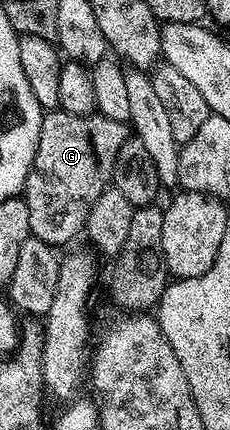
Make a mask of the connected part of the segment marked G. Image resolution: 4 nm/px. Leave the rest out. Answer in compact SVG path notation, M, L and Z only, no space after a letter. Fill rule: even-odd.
M60 108L44 111L35 160L23 191L27 213L31 215L30 235L54 248L80 235L95 200L110 189L115 156L130 137L126 123L107 120L107 116L96 112L75 116Z

